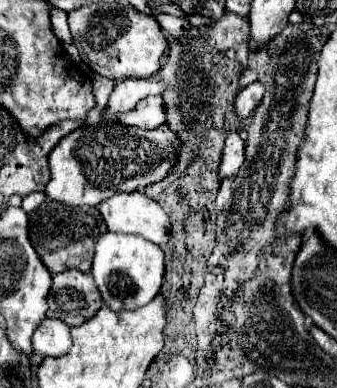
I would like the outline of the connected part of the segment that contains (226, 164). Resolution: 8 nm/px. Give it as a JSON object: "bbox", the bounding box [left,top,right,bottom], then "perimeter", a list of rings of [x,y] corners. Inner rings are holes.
{"bbox":[217,133,245,183],"perimeter":[[[231,133],[225,141],[225,149],[221,155],[221,165],[219,165],[219,173],[217,173],[219,183],[225,181],[227,177],[235,177],[239,173],[239,167],[243,165],[243,153],[245,153],[243,139],[239,137],[239,133]]]}

